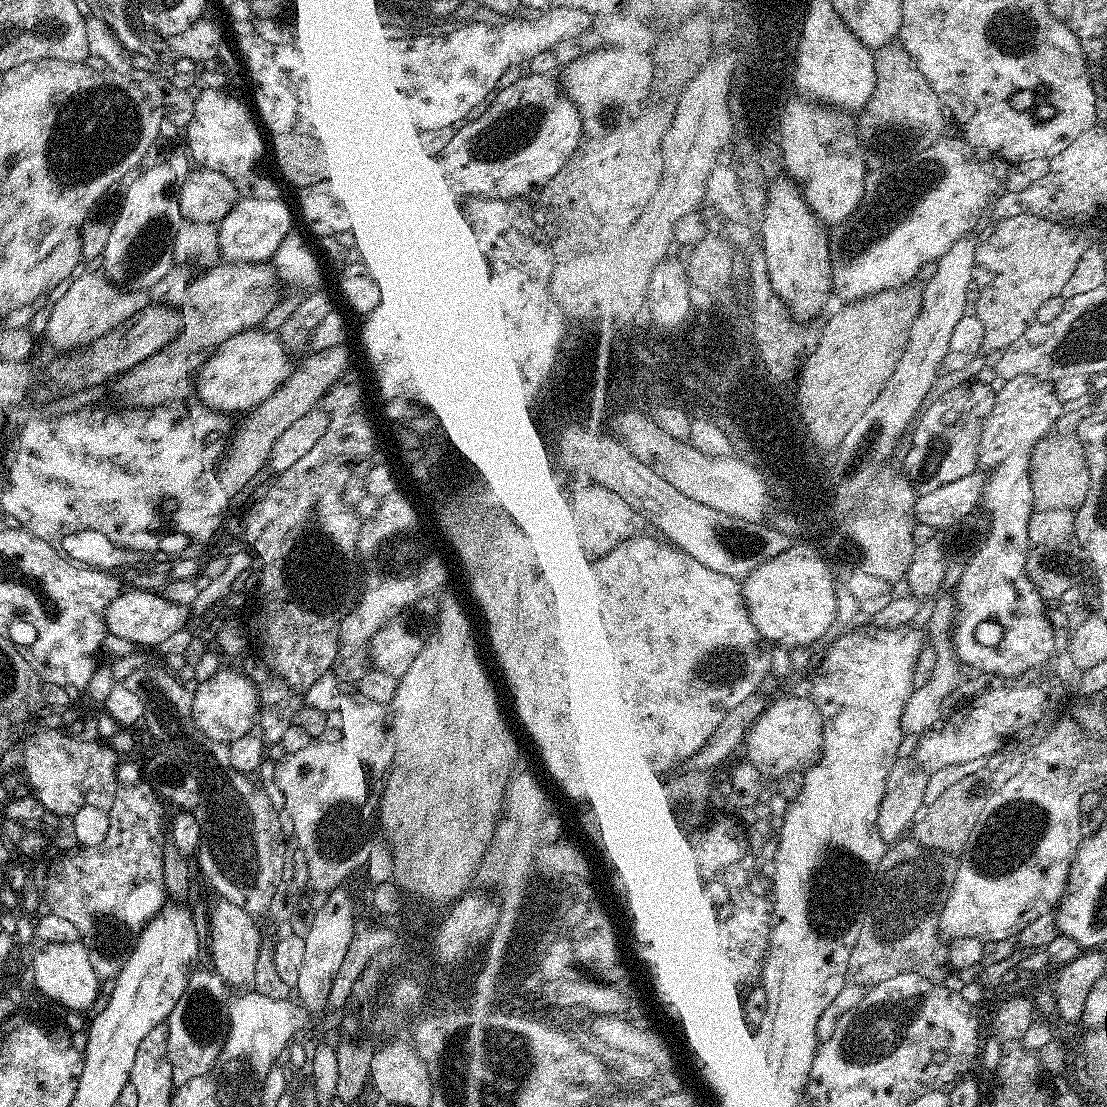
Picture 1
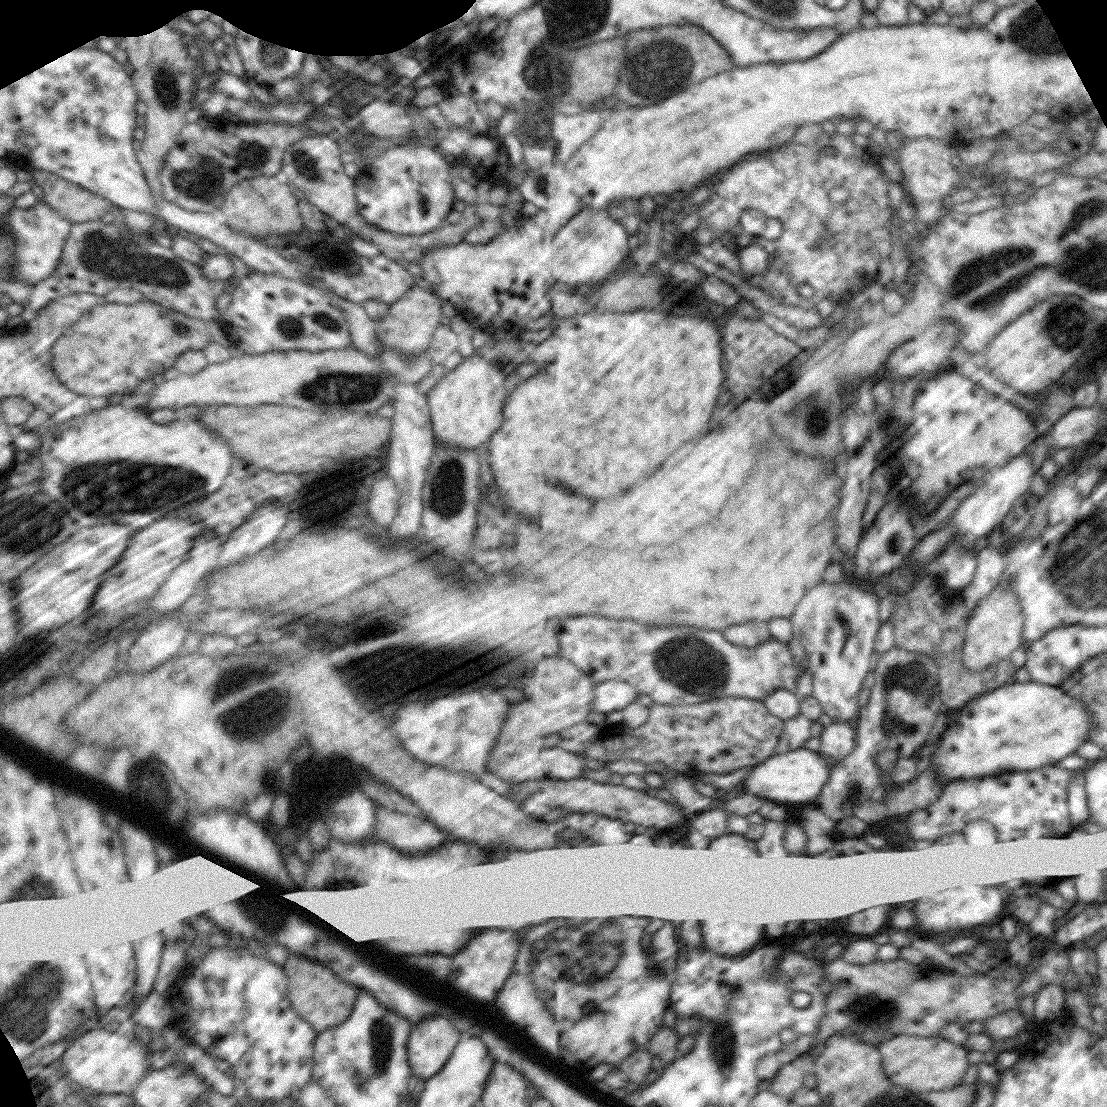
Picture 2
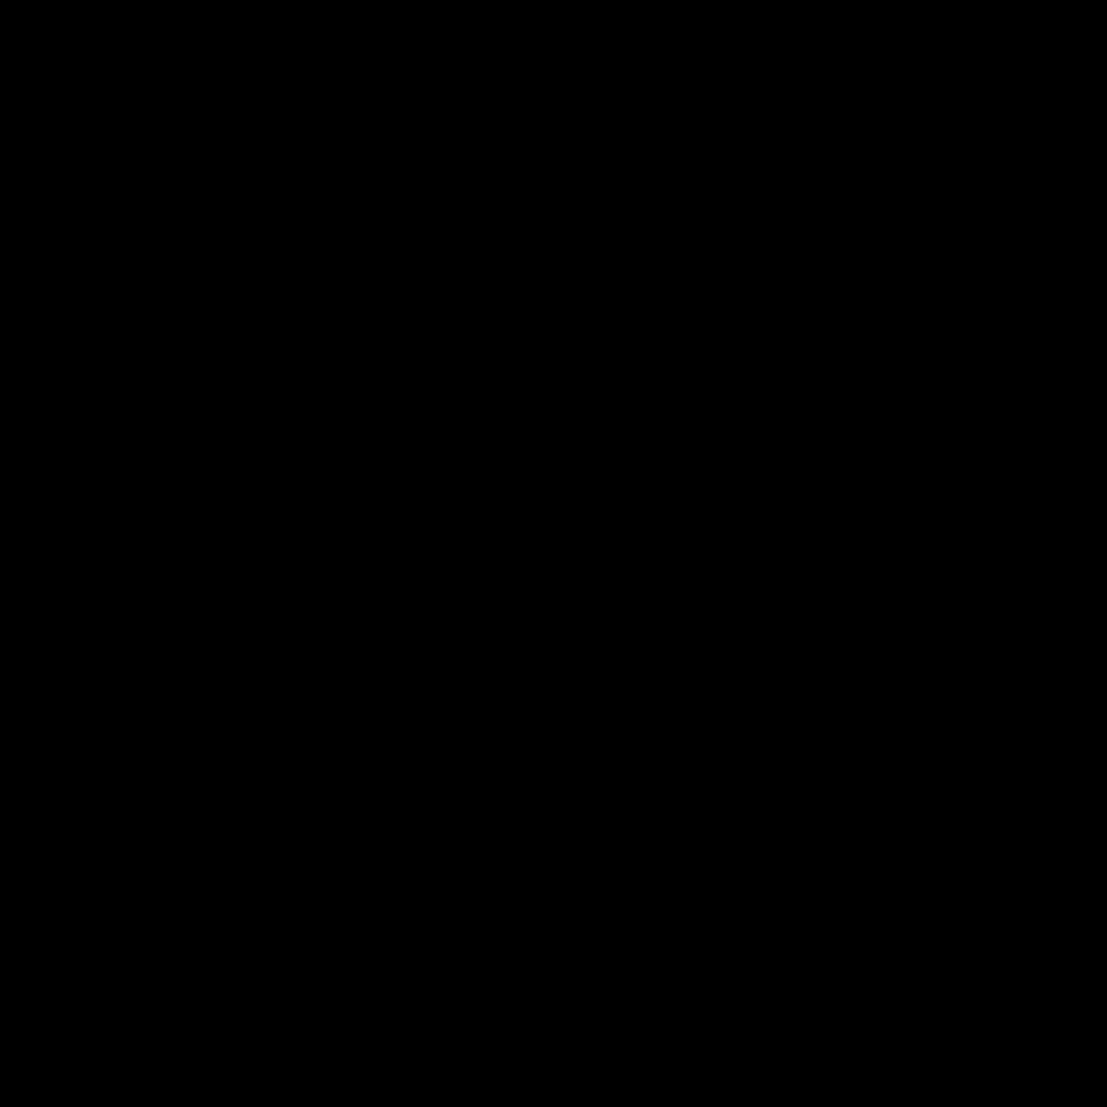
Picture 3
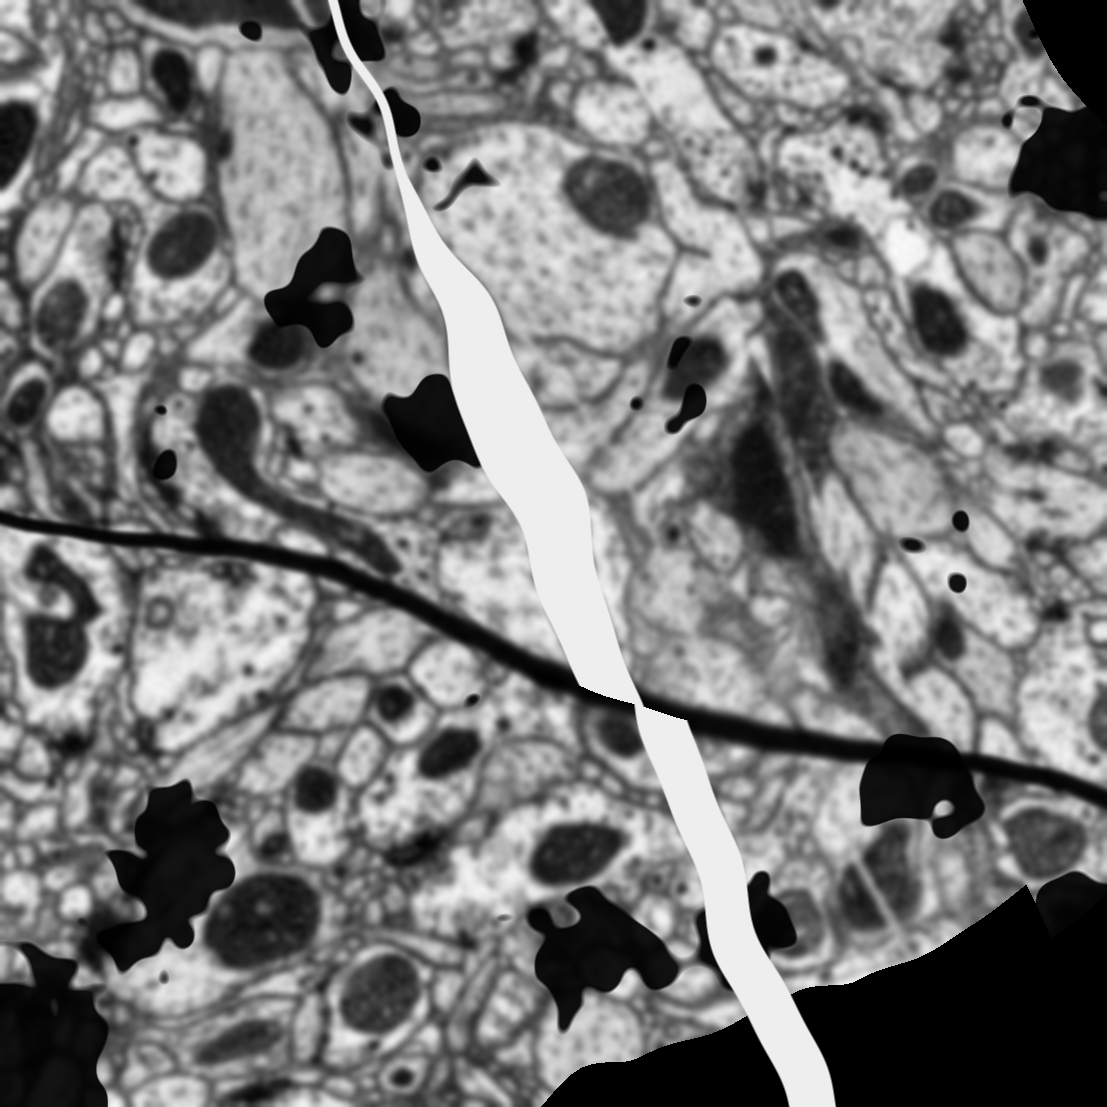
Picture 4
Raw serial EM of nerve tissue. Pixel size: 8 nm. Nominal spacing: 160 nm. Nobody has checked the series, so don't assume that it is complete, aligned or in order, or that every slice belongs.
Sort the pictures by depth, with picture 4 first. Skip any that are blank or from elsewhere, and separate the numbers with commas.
4, 1, 2

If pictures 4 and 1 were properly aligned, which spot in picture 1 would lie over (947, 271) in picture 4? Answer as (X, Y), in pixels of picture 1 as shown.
(1022, 475)

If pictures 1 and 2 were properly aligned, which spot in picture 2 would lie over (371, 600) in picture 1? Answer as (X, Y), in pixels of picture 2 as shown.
(732, 677)

